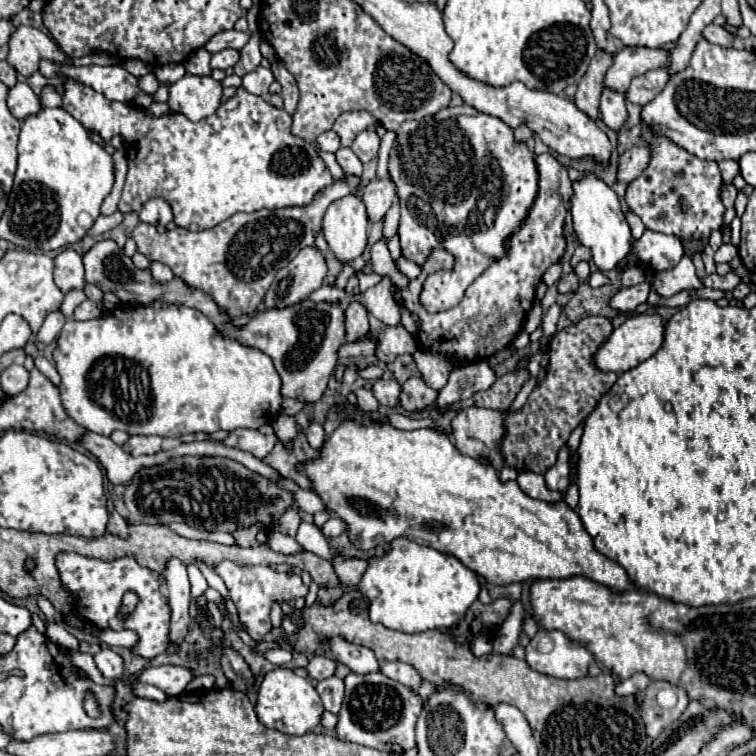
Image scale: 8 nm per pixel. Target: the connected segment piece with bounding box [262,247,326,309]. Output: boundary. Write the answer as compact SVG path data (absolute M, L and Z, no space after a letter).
M316 247L302 249L280 269L264 295L264 309L286 309L310 297L326 277L326 261Z

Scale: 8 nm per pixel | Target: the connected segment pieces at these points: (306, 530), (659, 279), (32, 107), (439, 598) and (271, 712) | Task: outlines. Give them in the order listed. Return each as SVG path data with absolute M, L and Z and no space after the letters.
M302 521L300 527L298 527L296 541L298 541L306 551L312 551L312 553L316 553L318 557L322 557L332 563L333 556L330 553L328 541L326 541L326 537L322 535L322 531L320 531L316 525Z
M688 255L682 257L682 261L670 269L670 271L660 271L652 277L652 285L662 297L672 297L684 289L700 289L702 283L696 277L694 263Z
M18 83L16 87L10 89L10 93L8 93L8 107L10 107L10 113L18 121L24 121L26 117L38 115L42 111L40 97L26 83Z
M404 537L394 539L382 555L368 559L368 569L358 587L370 599L370 619L400 633L446 629L458 623L480 591L476 573L456 557Z
M278 667L264 677L258 689L258 699L254 709L266 727L272 727L290 735L306 735L314 731L320 725L320 719L324 713L322 699L314 689L314 685L310 683L310 679L298 677L292 669L286 669L286 667Z

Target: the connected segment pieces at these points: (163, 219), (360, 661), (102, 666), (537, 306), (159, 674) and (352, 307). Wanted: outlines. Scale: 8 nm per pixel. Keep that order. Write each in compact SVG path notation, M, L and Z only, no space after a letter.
M154 197L146 201L140 209L140 221L150 223L150 225L168 225L172 219L174 219L172 207L162 197Z
M332 637L330 639L324 639L324 643L330 647L332 655L340 663L344 663L346 667L350 667L358 675L378 671L378 667L380 667L380 663L374 657L374 653L370 649L366 649L366 647L348 643L346 639L332 639Z
M102 649L100 653L94 655L94 663L98 671L108 677L108 679L120 679L122 677L122 657L114 653L112 649Z
M536 301L532 309L527 313L526 321L524 323L523 330L528 334L534 332L541 323L543 318L543 312L540 301Z
M164 665L164 667L148 667L138 675L138 681L154 685L158 689L162 689L164 693L176 697L180 695L186 685L190 683L190 679L194 677L194 673L186 667L174 667L174 665Z
M348 303L346 305L346 333L348 343L354 343L358 337L368 333L368 313L360 303Z

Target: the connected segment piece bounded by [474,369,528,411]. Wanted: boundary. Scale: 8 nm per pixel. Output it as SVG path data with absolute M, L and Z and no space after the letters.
M510 371L504 377L500 377L488 391L480 391L474 395L476 407L488 407L488 409L500 409L506 411L514 397L518 395L522 383L528 379L528 371Z

